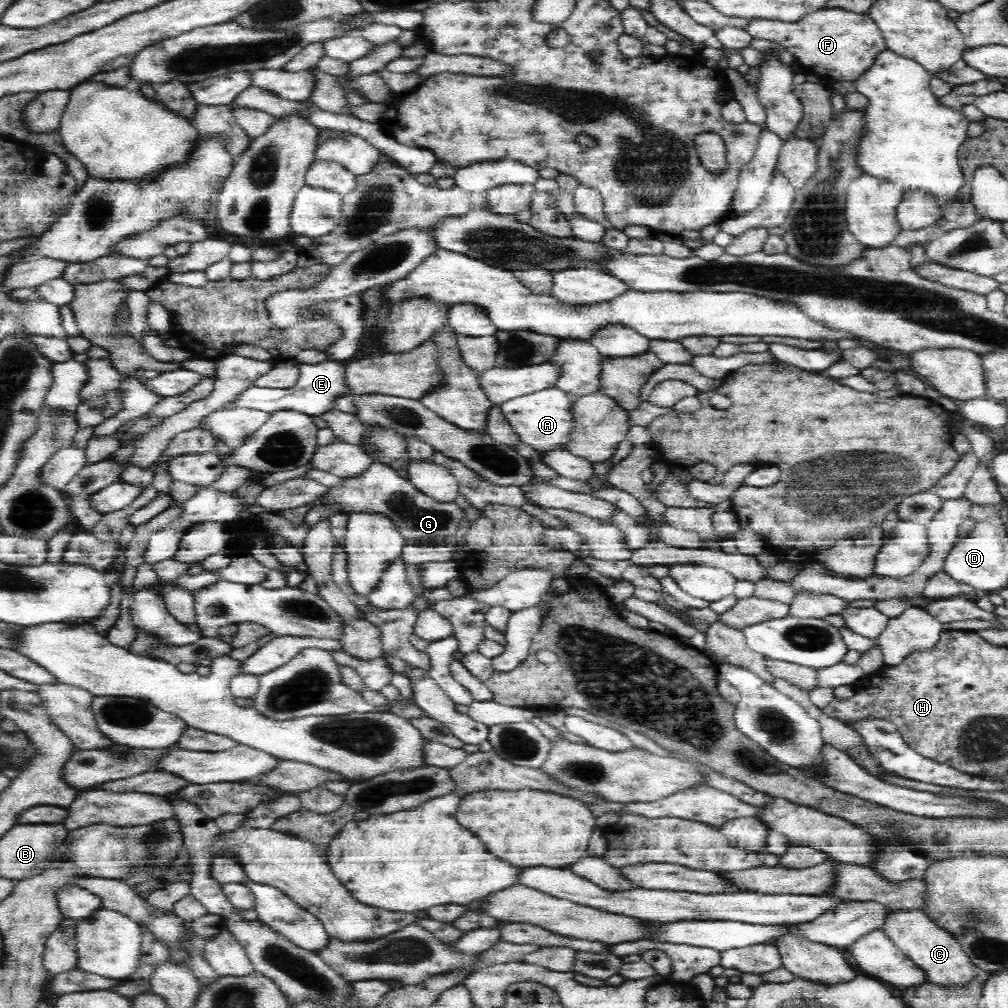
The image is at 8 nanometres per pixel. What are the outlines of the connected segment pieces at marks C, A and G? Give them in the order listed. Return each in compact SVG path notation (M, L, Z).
M920 907L892 909L886 915L881 929L908 958L928 973L930 983L964 984L973 980L981 972L975 964L972 964L962 945L948 934L948 931L938 928Z
M552 387L508 400L499 407L524 443L540 454L548 455L566 449L567 444L574 440L574 432L578 428L578 416L574 411L577 399L561 388Z
M372 463L366 472L357 477L347 478L344 484L331 488L328 492L330 497L336 498L336 506L318 507L307 514L306 522L310 525L329 522L330 533L332 533L332 547L335 552L343 546L344 537L346 536L347 522L350 515L366 513L382 515L392 523L396 532L400 533L400 538L404 539L404 546L416 547L445 547L448 541L452 540L456 532L456 526L462 518L462 510L456 504L439 504L425 496L412 482L397 478L392 469L384 467L378 463Z

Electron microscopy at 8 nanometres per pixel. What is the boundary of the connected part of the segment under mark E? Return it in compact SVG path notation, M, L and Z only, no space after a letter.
M328 360L322 364L301 364L301 366L299 381L292 388L260 388L254 385L235 398L237 406L256 408L267 413L272 412L272 410L280 410L280 408L296 408L313 416L322 417L326 413L338 411L336 402L344 396L353 394L346 378L345 362Z

